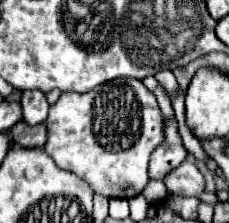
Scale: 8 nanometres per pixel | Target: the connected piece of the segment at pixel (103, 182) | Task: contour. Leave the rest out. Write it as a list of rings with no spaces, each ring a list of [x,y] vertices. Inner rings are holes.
[[[118,77],[86,93],[62,93],[60,99],[50,107],[50,115],[46,119],[48,141],[44,145],[44,151],[60,169],[82,177],[94,189],[94,193],[130,199],[140,195],[150,181],[148,159],[150,153],[162,143],[162,125],[164,117],[160,113],[156,97],[144,87],[144,83],[134,77]]]

